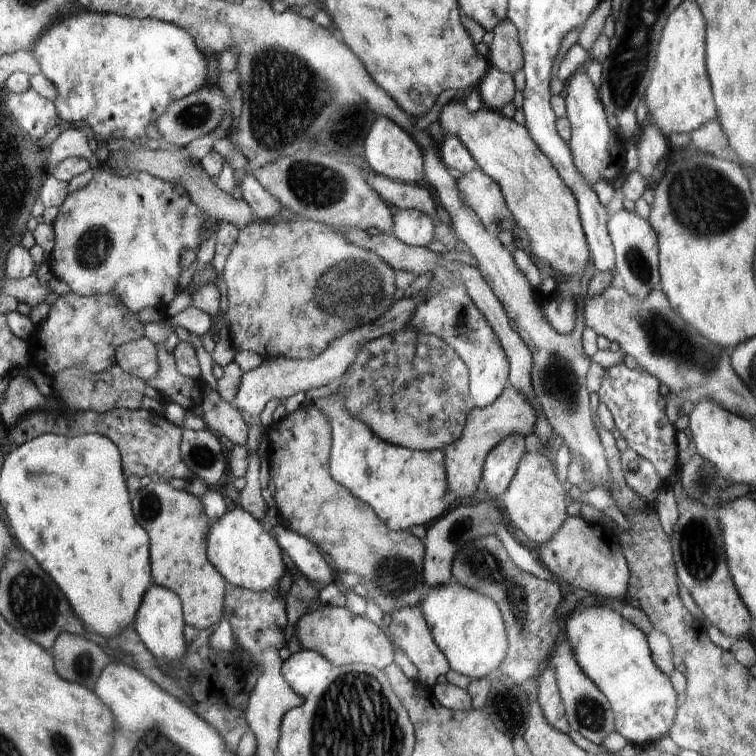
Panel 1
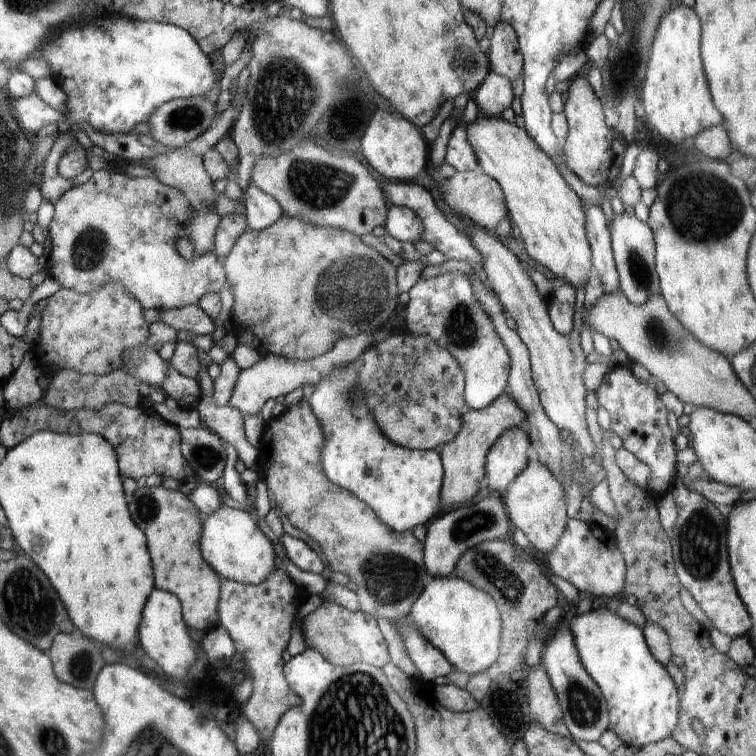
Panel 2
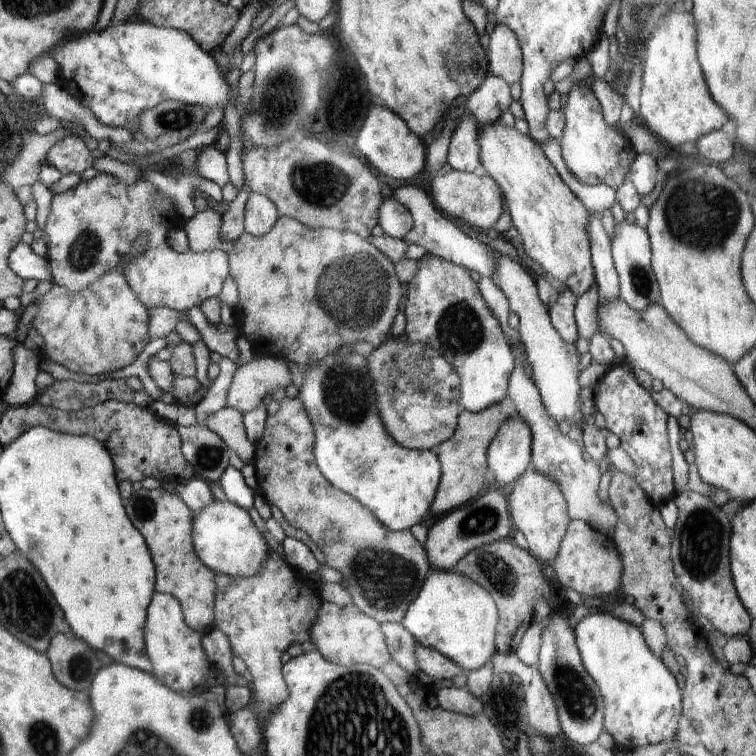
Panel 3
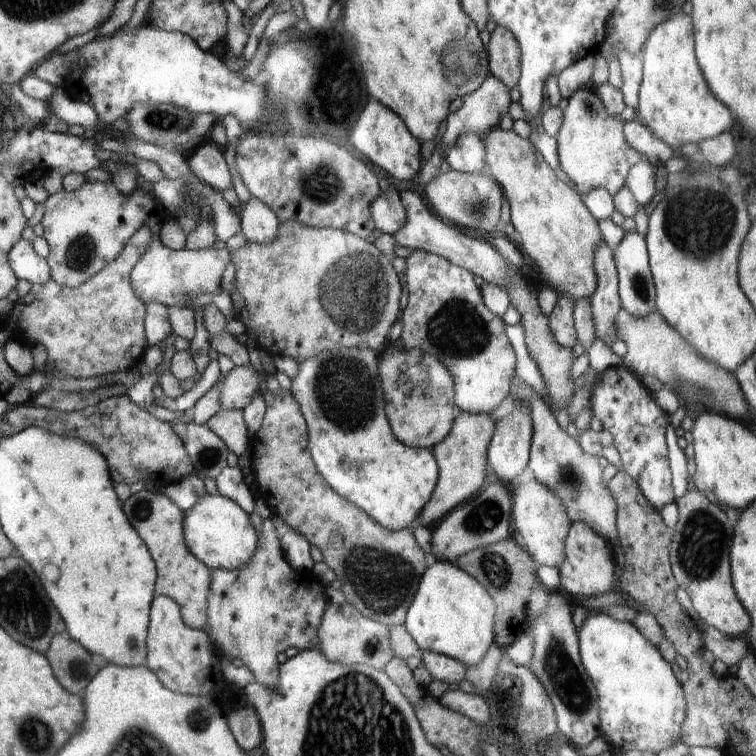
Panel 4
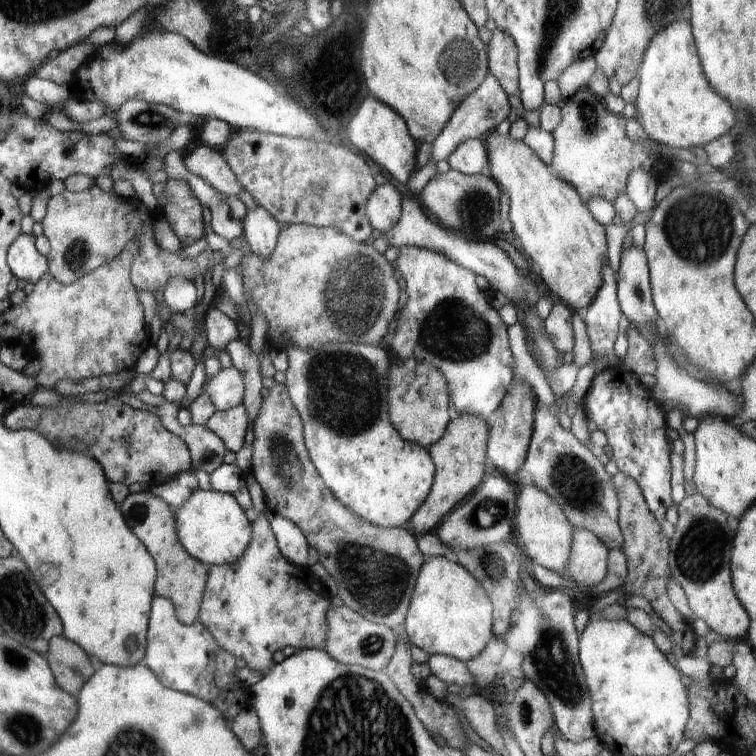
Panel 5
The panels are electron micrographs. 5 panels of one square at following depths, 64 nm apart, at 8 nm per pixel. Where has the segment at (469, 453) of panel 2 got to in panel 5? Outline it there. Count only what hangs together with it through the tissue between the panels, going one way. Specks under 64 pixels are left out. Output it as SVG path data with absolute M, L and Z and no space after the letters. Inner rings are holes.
M459 414L458 418L450 421L444 436L429 447L435 463L435 482L431 488L432 498L428 498L428 502L423 502L420 514L416 514L416 518L412 518L412 522L409 523L409 529L416 538L422 532L430 532L432 528L436 528L442 522L442 516L452 512L456 504L463 502L468 494L472 494L483 484L486 447L489 440L488 426L482 417Z

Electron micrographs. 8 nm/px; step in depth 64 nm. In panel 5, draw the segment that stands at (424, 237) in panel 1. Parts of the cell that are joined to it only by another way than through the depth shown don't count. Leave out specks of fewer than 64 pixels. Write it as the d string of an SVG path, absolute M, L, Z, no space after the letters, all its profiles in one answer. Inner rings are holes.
M389 183L377 186L367 202L366 213L371 225L384 234L402 217L400 192Z

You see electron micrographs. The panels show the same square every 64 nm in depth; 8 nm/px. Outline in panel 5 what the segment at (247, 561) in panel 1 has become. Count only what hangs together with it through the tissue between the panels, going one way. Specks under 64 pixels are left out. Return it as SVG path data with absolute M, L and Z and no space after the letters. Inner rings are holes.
M214 489L194 491L185 505L176 509L175 525L183 546L191 551L196 559L200 559L200 562L207 562L210 566L238 561L247 552L253 537L250 522L238 506L237 500L231 494Z

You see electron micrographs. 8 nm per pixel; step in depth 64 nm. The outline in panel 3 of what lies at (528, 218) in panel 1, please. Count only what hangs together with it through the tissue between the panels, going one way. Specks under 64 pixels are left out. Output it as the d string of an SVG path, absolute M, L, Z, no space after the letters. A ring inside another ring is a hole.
M500 122L481 126L479 146L482 148L483 173L495 178L503 187L512 224L522 238L526 254L538 262L547 275L562 280L561 286L575 291L577 297L586 293L595 284L594 260L591 258L591 212L586 204L560 178L540 144L528 134L520 133L514 126L504 126Z

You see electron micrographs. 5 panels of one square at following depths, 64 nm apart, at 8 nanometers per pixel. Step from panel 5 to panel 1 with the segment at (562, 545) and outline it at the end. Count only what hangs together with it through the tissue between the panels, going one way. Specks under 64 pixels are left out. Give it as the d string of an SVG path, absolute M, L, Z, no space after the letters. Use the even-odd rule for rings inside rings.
M540 452L527 453L522 458L518 472L504 493L502 502L508 514L508 523L522 530L529 540L540 546L548 544L566 522L566 490L554 474L552 461Z

